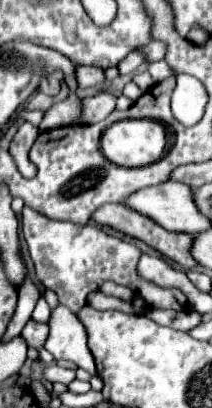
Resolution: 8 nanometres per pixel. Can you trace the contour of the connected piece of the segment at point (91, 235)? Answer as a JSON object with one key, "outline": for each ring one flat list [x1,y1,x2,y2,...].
{"outline":[[23,207,21,223,39,281,47,289,53,289,59,303,67,305,73,313,81,309,81,305,87,303,87,295,91,291,97,291,105,281,127,285,129,289,137,291,137,295,141,295,147,305,155,309,185,309,187,299,181,295,179,289,163,289,137,273,137,263,141,257,139,247,119,237,107,235,103,229,95,227,95,223,75,225,71,221,53,221,31,207]]}

